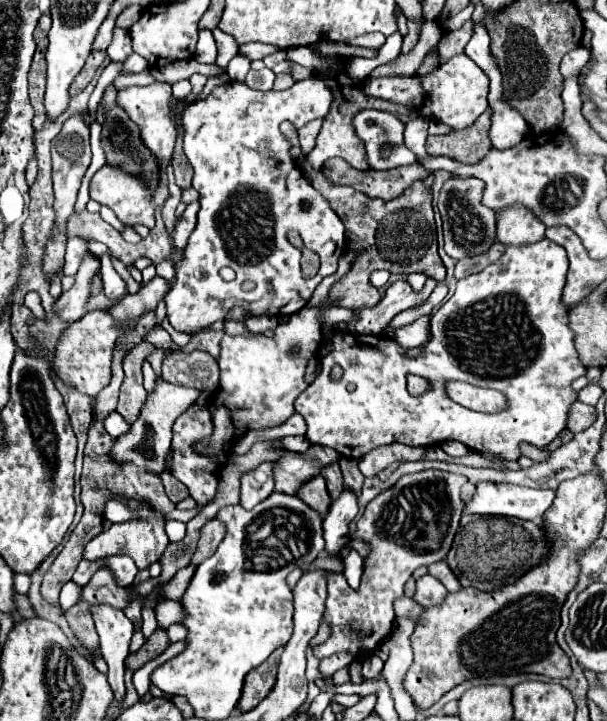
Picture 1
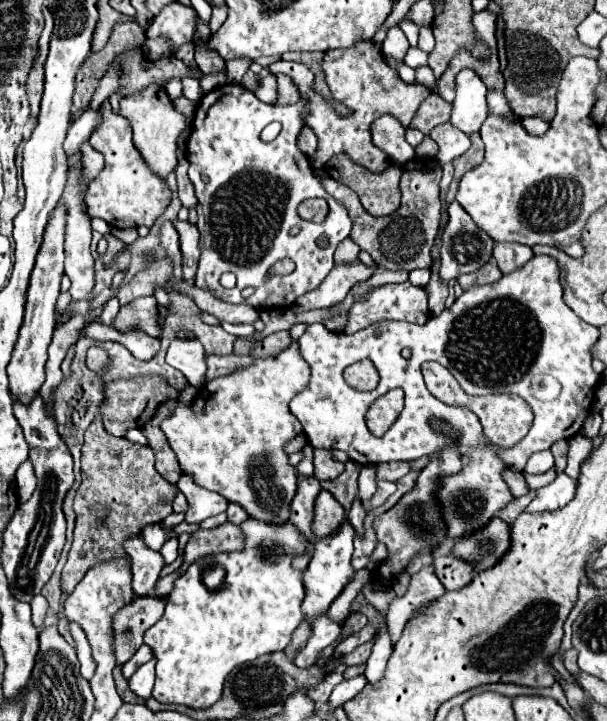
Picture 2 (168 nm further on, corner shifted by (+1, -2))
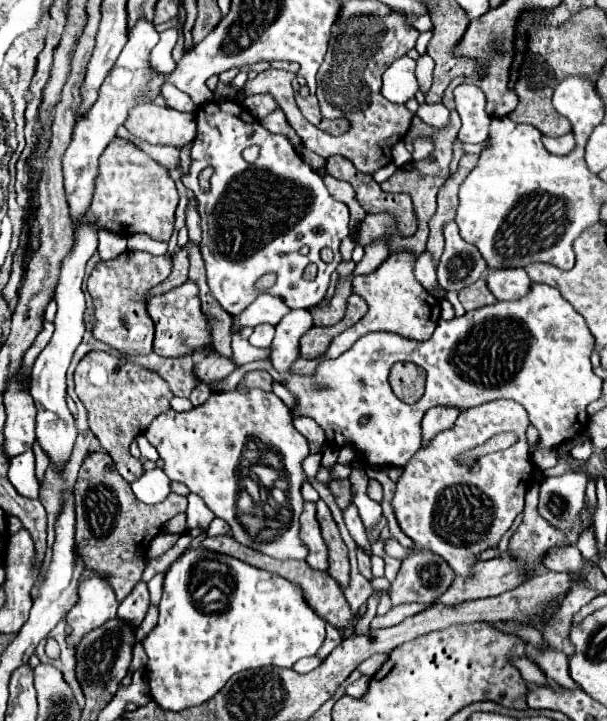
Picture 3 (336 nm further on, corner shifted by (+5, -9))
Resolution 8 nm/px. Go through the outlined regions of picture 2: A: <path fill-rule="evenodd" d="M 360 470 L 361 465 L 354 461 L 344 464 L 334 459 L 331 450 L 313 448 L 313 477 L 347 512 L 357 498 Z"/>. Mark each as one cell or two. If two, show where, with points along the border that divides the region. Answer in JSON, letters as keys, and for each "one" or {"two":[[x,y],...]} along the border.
{"A":{"two":[[345,464],[344,470],[336,478],[319,482]]}}

